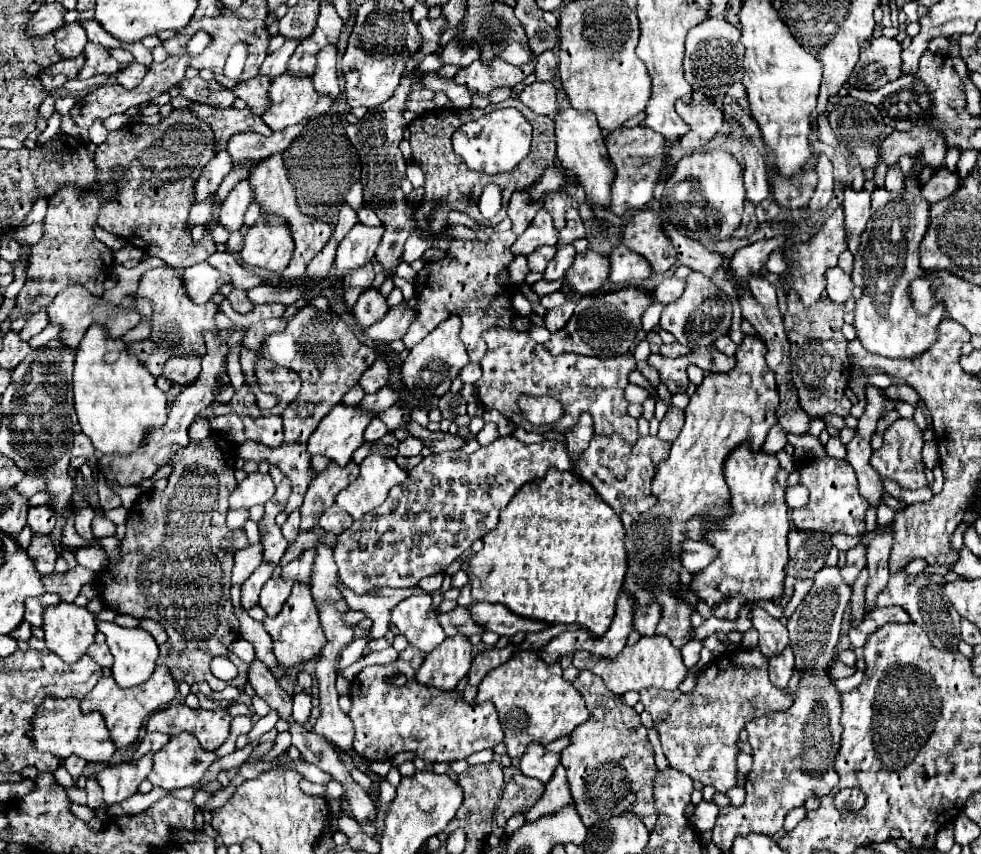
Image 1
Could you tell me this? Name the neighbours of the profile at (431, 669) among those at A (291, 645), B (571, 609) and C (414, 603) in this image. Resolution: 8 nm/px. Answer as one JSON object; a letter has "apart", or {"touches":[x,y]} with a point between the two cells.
{"A":"apart","B":"apart","C":{"touches":[435,646]}}

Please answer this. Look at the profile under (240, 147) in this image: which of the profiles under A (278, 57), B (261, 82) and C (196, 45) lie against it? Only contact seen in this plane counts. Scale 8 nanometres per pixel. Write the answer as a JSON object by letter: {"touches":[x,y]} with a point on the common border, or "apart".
{"A":"apart","B":"apart","C":"apart"}

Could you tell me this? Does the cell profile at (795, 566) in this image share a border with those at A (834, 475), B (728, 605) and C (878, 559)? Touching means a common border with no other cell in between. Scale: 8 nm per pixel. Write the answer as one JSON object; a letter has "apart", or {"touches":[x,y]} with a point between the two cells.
{"A":{"touches":[807,530]},"B":{"touches":[788,551]},"C":"apart"}

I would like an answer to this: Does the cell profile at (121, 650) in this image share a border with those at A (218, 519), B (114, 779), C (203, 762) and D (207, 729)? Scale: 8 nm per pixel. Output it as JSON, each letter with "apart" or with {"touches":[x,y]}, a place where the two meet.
{"A":{"touches":[158,654]},"B":"apart","C":"apart","D":"apart"}

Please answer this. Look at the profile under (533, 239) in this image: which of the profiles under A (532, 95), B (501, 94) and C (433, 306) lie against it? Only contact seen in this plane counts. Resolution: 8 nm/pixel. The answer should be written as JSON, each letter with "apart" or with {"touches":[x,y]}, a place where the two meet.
{"A":"apart","B":"apart","C":{"touches":[511,245]}}

